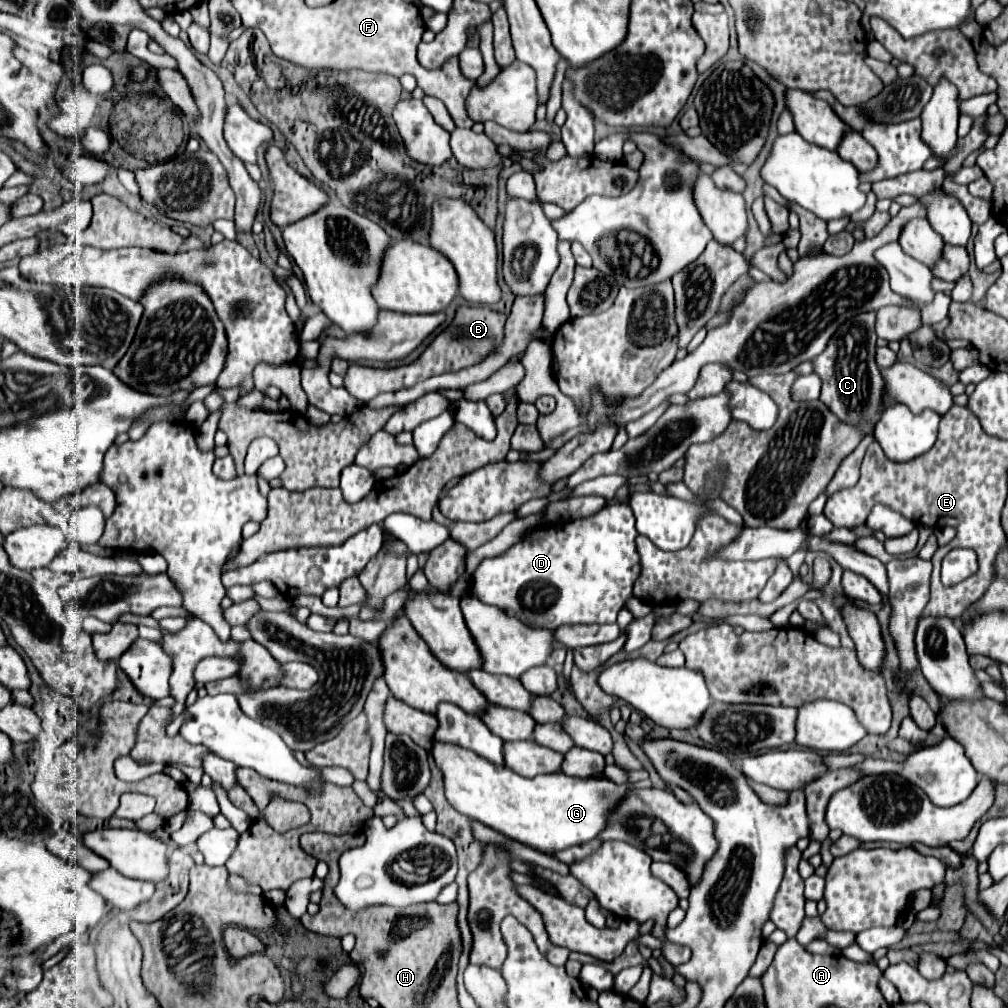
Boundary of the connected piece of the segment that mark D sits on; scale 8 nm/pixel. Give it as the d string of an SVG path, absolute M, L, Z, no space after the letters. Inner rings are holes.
M611 505L585 519L541 523L503 555L489 557L479 563L473 573L473 595L487 605L503 609L509 617L517 617L525 625L541 629L579 623L615 623L617 613L631 597L633 583L639 575L639 555L635 549L637 535L635 517L629 505Z

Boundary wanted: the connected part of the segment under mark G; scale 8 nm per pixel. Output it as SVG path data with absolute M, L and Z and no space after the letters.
M433 743L433 757L437 767L443 771L445 797L459 813L489 825L509 839L539 849L541 853L559 853L563 849L601 839L611 815L627 793L651 787L651 781L617 785L605 777L577 779L565 773L527 779L507 767L497 769L497 765L469 749L449 743Z

